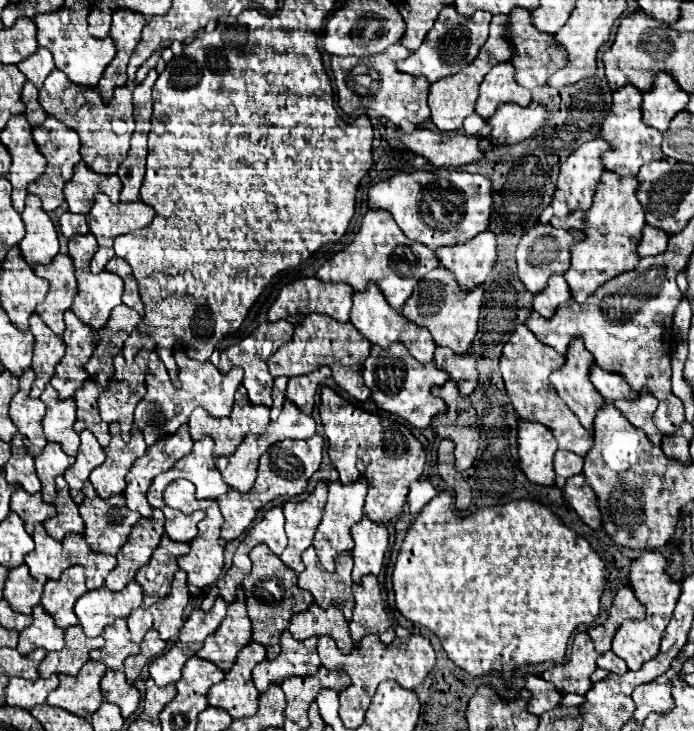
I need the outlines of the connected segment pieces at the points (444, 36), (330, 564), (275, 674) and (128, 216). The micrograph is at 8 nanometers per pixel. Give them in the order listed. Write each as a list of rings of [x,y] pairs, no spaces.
[[[450,6],[436,20],[436,26],[432,30],[432,38],[428,32],[424,46],[420,46],[416,52],[412,52],[406,60],[400,60],[398,70],[412,74],[412,76],[424,76],[430,82],[436,82],[440,78],[446,78],[446,76],[452,76],[452,74],[458,74],[460,70],[464,70],[476,58],[476,54],[478,54],[480,46],[486,42],[486,38],[488,38],[488,22],[486,20],[476,22],[470,16],[460,16]]]
[[[360,476],[356,482],[350,482],[350,484],[340,484],[340,480],[334,480],[330,482],[330,490],[328,490],[328,502],[324,506],[324,514],[322,514],[322,522],[316,530],[316,536],[314,536],[314,548],[316,548],[316,554],[322,562],[322,566],[332,572],[334,570],[334,556],[338,552],[344,552],[344,550],[352,550],[352,536],[350,536],[350,528],[354,522],[358,522],[364,514],[364,496],[366,496],[366,480],[364,476]]]
[[[284,632],[280,640],[282,652],[278,658],[260,662],[252,672],[252,680],[260,692],[264,692],[268,684],[282,684],[282,680],[290,676],[312,676],[320,666],[316,636],[310,636],[308,640],[294,640],[290,632]]]
[[[96,194],[94,200],[96,202],[88,214],[88,226],[98,240],[98,246],[112,248],[116,236],[134,232],[142,224],[148,226],[154,218],[154,210],[148,204],[142,204],[142,200],[112,202],[104,194]]]

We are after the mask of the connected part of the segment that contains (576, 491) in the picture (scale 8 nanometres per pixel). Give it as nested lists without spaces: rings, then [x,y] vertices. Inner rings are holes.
[[[576,474],[568,478],[562,486],[566,502],[578,512],[578,516],[592,528],[592,530],[602,530],[602,516],[600,508],[596,506],[596,492],[586,484],[584,474]]]

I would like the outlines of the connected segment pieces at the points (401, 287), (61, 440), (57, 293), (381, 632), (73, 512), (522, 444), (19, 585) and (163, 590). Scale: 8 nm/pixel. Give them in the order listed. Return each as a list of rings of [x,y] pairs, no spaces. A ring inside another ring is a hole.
[[[368,210],[356,238],[342,252],[332,254],[326,264],[316,272],[316,278],[320,278],[322,282],[346,282],[354,290],[364,290],[368,282],[376,282],[390,306],[400,310],[418,280],[438,266],[440,260],[436,260],[436,254],[424,244],[408,240],[404,232],[400,232],[398,224],[392,220],[390,212]]]
[[[50,384],[44,388],[40,400],[46,404],[46,416],[42,420],[44,436],[50,442],[58,442],[66,454],[76,456],[80,446],[78,432],[74,430],[76,400],[74,398],[60,400],[56,390]]]
[[[58,254],[52,258],[50,264],[38,264],[34,272],[50,282],[50,290],[42,304],[38,304],[36,312],[40,318],[58,334],[64,332],[62,314],[70,308],[72,298],[76,296],[76,278],[74,278],[74,264],[68,254]]]
[[[364,576],[360,584],[354,584],[354,616],[350,620],[350,634],[358,646],[360,638],[366,634],[378,634],[386,644],[390,644],[390,618],[386,614],[384,602],[380,602],[380,586],[376,576]]]
[[[62,476],[56,478],[54,506],[56,506],[57,514],[53,518],[57,518],[59,525],[65,529],[66,533],[83,534],[84,522],[79,514],[78,504],[72,500],[68,484]]]
[[[520,420],[518,424],[518,452],[520,466],[528,480],[536,484],[554,484],[554,454],[558,450],[556,438],[542,424]]]
[[[16,566],[10,570],[6,588],[4,588],[4,600],[22,614],[32,614],[32,608],[40,604],[42,598],[42,584],[38,580],[32,580],[28,566]]]
[[[166,534],[162,536],[160,544],[152,552],[150,562],[136,572],[136,582],[144,588],[146,596],[164,598],[170,592],[174,572],[178,570],[176,558],[186,552],[188,544],[172,542],[172,538],[168,538]]]

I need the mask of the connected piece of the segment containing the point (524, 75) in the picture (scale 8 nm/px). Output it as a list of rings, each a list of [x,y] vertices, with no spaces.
[[[514,8],[510,12],[510,38],[512,38],[512,44],[516,46],[516,54],[514,58],[510,60],[514,66],[516,66],[516,82],[528,90],[536,88],[536,86],[542,86],[546,84],[546,80],[556,72],[560,70],[562,66],[566,66],[566,60],[568,60],[568,54],[564,54],[564,48],[560,48],[556,42],[554,42],[554,36],[548,36],[540,30],[536,30],[532,26],[532,12],[526,10],[526,8]]]

